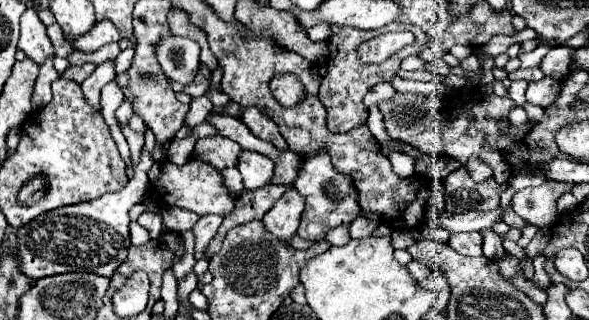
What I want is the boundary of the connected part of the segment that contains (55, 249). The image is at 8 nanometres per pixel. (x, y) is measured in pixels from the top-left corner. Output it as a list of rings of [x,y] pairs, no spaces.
[[[147,130],[145,150],[135,168],[135,178],[131,178],[123,190],[115,194],[105,194],[91,202],[51,210],[31,220],[27,226],[19,228],[17,248],[23,260],[21,270],[35,280],[63,272],[93,272],[107,278],[113,276],[113,272],[119,268],[119,262],[127,258],[131,246],[129,210],[135,204],[149,198],[149,170],[155,164],[153,148],[155,148],[155,136],[151,134],[151,130]]]

